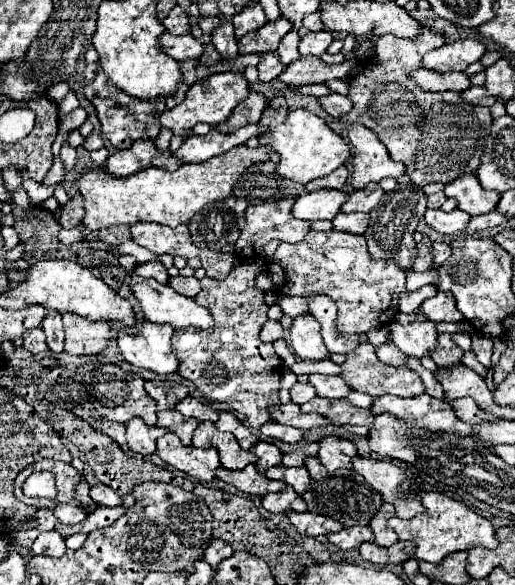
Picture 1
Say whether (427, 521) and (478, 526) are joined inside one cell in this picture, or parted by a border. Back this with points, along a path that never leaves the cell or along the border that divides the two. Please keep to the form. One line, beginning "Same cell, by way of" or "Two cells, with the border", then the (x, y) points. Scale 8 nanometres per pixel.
Same cell, by way of (452, 525)

